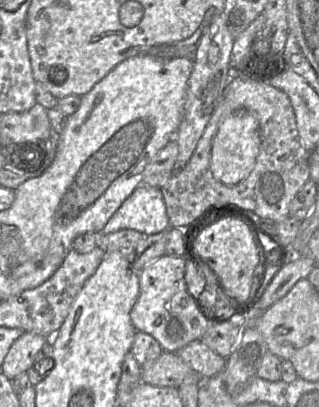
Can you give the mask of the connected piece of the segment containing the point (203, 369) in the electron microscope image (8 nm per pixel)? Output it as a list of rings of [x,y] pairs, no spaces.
[[[195,340],[176,352],[201,379],[212,378],[226,367],[227,359],[215,353],[201,340]]]

